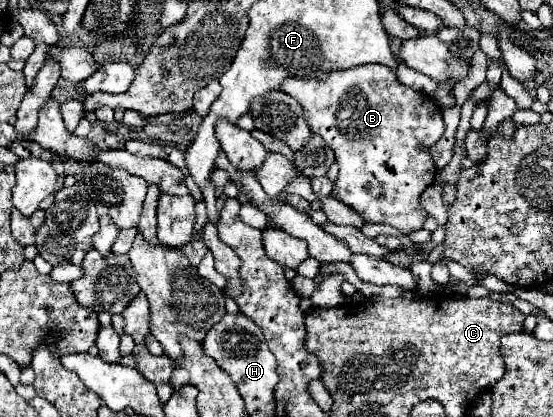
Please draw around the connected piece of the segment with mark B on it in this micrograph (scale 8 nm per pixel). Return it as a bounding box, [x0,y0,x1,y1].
[282,65,444,235]

